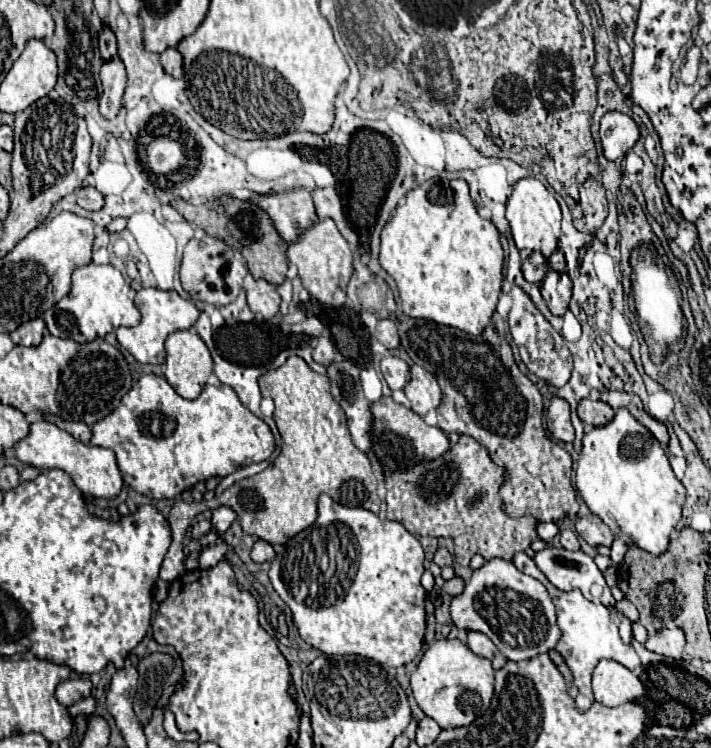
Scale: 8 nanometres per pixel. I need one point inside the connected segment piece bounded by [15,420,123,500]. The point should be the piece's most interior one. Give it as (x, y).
(94, 470)

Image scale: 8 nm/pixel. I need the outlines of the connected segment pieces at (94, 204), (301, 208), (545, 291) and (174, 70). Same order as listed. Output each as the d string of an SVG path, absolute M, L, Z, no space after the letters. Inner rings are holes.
M79 188L75 192L77 204L85 210L101 210L103 208L103 194L99 194L95 188Z
M303 188L289 194L267 194L257 202L273 220L283 240L295 242L309 226L319 222L311 194Z
M549 270L545 280L541 282L541 294L547 302L547 308L555 316L563 316L569 310L569 300L571 300L571 278L567 272L555 272Z
M167 48L159 54L163 70L173 78L183 78L183 58L175 48Z

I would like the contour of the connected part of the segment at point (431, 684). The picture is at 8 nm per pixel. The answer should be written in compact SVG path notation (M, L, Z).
M447 638L437 640L427 648L411 676L415 702L445 730L467 726L489 708L493 696L493 672L491 662L473 654L463 642Z

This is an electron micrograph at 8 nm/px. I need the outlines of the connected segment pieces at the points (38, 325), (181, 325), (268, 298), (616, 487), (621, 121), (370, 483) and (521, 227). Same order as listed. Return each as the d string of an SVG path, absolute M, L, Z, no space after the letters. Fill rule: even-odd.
M35 318L19 326L19 330L11 332L11 340L21 346L39 346L43 340L43 332L45 332L45 322L41 318Z
M143 288L135 294L135 306L141 312L141 322L135 328L117 328L117 342L135 356L137 362L143 364L163 364L165 362L165 348L163 342L169 334L177 330L187 330L191 328L197 318L199 310L191 300L181 298L175 290L159 290L159 288Z
M257 280L257 288L247 292L247 304L253 312L259 312L265 320L269 320L279 312L281 296L277 294L273 284L269 284L267 280Z
M619 408L609 424L591 428L585 434L575 470L575 486L587 508L607 526L609 522L617 524L623 534L631 536L639 548L651 554L667 550L669 536L681 518L685 490L675 478L661 444L629 410Z
M607 112L601 118L599 140L607 160L623 158L639 140L639 126L633 118L621 112Z
M289 356L279 368L269 370L269 372L259 376L259 388L261 388L261 394L265 398L271 398L275 402L273 418L275 418L275 424L277 424L281 440L283 440L281 454L277 456L277 460L269 468L265 468L263 472L259 472L255 476L249 476L249 478L243 478L243 480L235 482L221 496L216 496L209 501L191 502L191 504L183 502L183 500L177 500L173 504L173 508L169 512L171 546L169 546L169 550L165 554L165 560L161 564L161 572L159 572L161 580L175 580L177 576L181 576L185 572L185 566L183 566L185 554L183 554L181 540L183 540L193 516L206 510L212 511L220 506L227 506L227 508L235 510L243 532L251 534L251 536L257 536L261 540L267 540L269 544L285 544L295 534L299 534L301 530L311 526L315 522L317 498L323 492L329 494L335 502L339 502L343 506L363 506L365 510L371 510L375 514L381 510L383 500L377 494L379 476L377 476L371 460L367 458L367 454L363 454L359 448L355 448L355 444L351 440L351 434L347 430L347 416L329 392L327 374L319 374L319 372L311 370L301 356Z
M523 178L513 186L513 194L507 200L507 220L519 250L535 250L541 252L545 258L559 250L562 235L561 209L555 196L537 178Z

